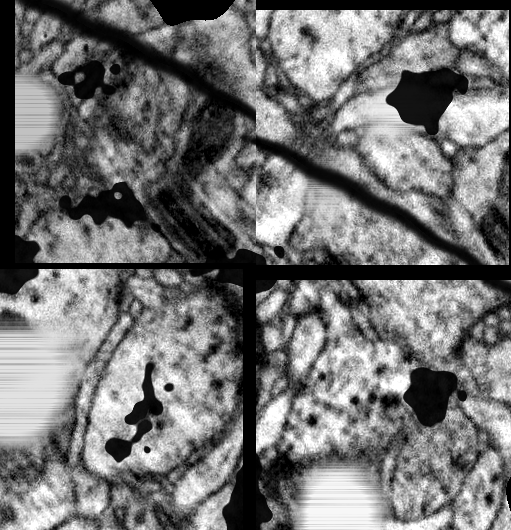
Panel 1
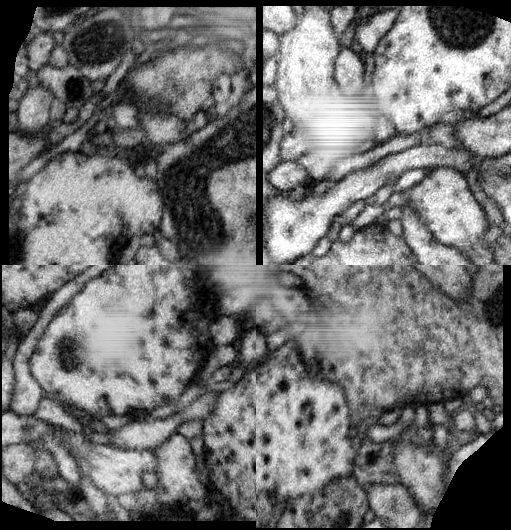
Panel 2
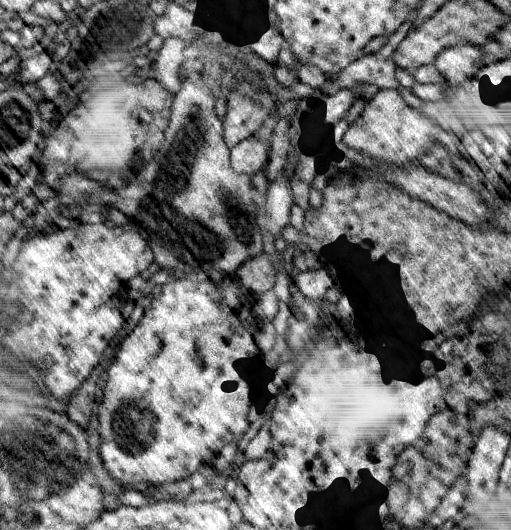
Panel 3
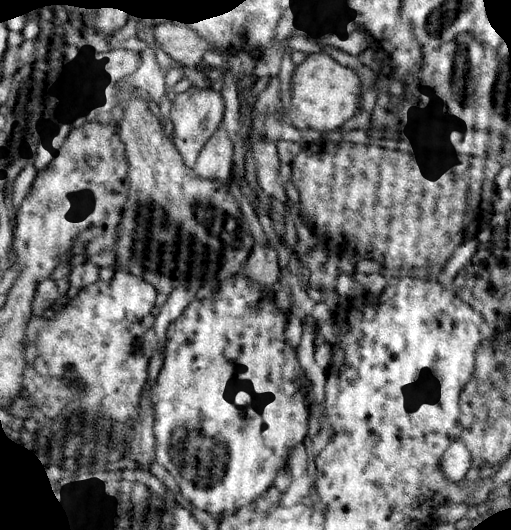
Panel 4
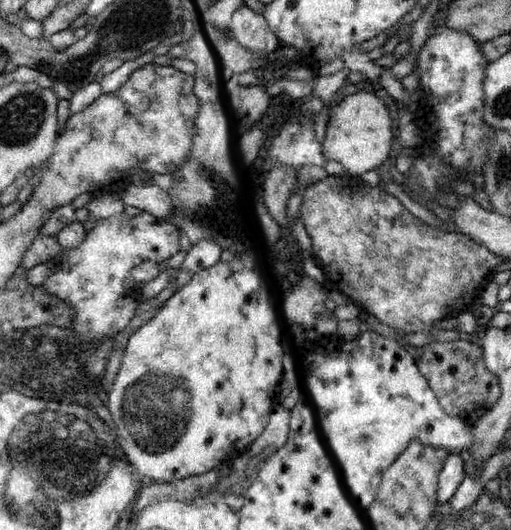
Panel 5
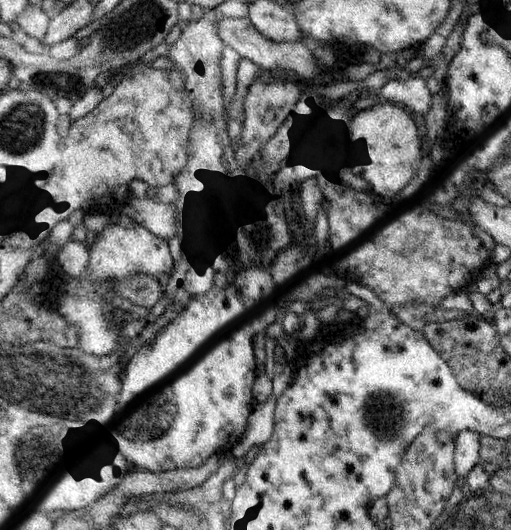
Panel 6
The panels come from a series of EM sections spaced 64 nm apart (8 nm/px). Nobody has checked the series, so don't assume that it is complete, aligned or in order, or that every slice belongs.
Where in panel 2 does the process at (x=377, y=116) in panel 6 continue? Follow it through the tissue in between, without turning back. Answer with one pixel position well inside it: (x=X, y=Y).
(x=442, y=201)

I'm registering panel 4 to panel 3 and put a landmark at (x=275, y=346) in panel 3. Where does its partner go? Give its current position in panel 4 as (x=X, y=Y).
(x=302, y=334)

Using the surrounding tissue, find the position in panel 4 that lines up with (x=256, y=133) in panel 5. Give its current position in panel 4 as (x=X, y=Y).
(x=226, y=126)

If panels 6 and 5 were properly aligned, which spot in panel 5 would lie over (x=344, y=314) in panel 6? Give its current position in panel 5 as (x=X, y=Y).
(x=347, y=328)

